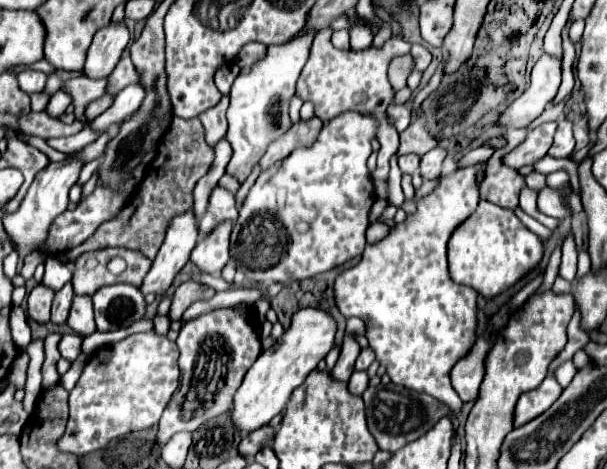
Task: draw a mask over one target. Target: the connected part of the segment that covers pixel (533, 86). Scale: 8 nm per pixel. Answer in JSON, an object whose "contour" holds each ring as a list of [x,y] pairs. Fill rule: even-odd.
{"contour":[[[544,53],[532,69],[528,89],[500,113],[496,127],[520,129],[530,125],[552,101],[558,87],[560,87],[560,61]]]}

